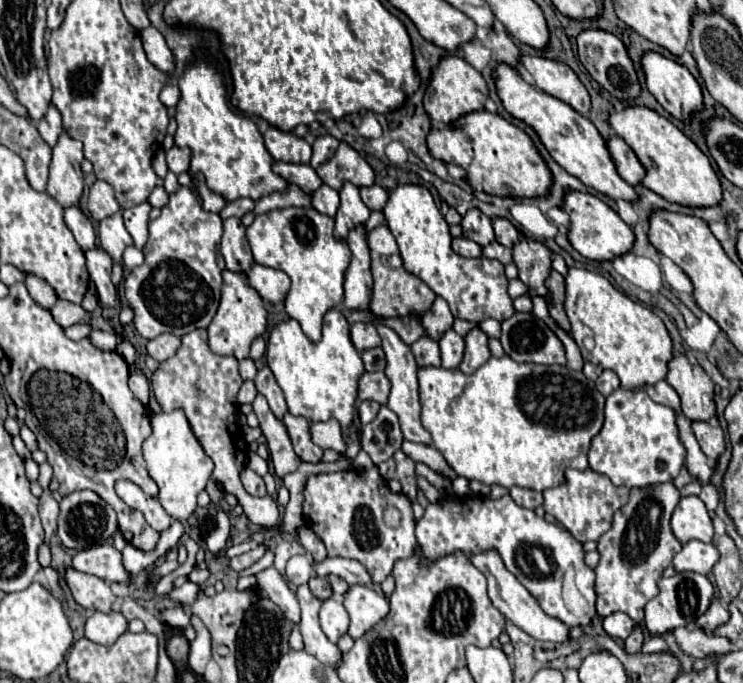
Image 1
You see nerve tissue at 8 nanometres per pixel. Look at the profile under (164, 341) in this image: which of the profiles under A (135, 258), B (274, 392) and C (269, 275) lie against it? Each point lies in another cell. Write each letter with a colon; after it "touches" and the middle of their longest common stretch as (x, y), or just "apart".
A: apart
B: apart
C: apart

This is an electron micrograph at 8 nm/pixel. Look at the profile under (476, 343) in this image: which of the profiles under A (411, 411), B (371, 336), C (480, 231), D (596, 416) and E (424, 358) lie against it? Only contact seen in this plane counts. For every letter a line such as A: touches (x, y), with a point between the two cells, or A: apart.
A: apart
B: apart
C: apart
D: touches (476, 368)
E: apart

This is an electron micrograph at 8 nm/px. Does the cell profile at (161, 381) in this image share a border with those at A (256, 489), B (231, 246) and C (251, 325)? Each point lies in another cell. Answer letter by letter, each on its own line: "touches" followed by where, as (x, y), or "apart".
A: touches (244, 488)
B: apart
C: touches (216, 352)

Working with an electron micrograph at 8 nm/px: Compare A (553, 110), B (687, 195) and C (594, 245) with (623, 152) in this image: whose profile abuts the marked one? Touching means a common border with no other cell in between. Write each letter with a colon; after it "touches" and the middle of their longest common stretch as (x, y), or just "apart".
A: touches (616, 166)
B: touches (636, 155)
C: apart

